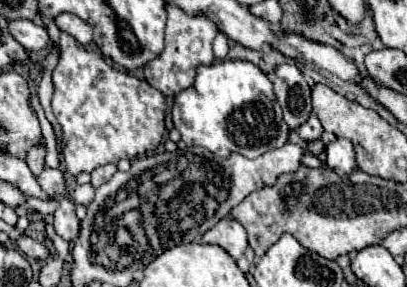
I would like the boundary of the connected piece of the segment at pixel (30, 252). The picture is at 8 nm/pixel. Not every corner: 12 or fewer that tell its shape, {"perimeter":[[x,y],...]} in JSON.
{"perimeter":[[31,237],[17,239],[19,247],[27,257],[45,259],[51,257],[41,241]]}

